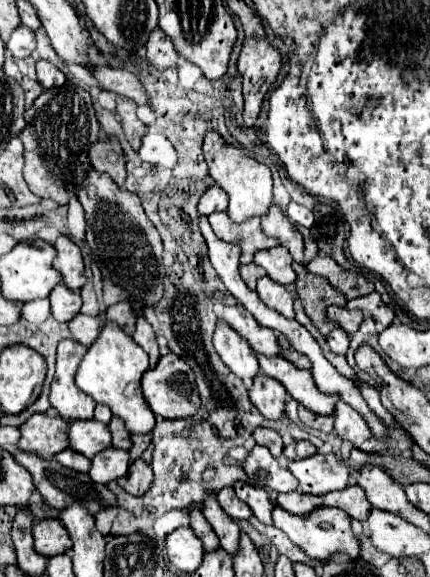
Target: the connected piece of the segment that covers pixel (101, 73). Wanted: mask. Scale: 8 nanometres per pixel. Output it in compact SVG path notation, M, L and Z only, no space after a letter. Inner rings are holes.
M95 66L91 70L91 74L97 78L101 90L109 90L109 92L133 98L137 104L143 104L143 106L151 104L147 90L143 88L141 80L133 72L129 72L125 68L111 68L111 66L99 68L99 66Z

